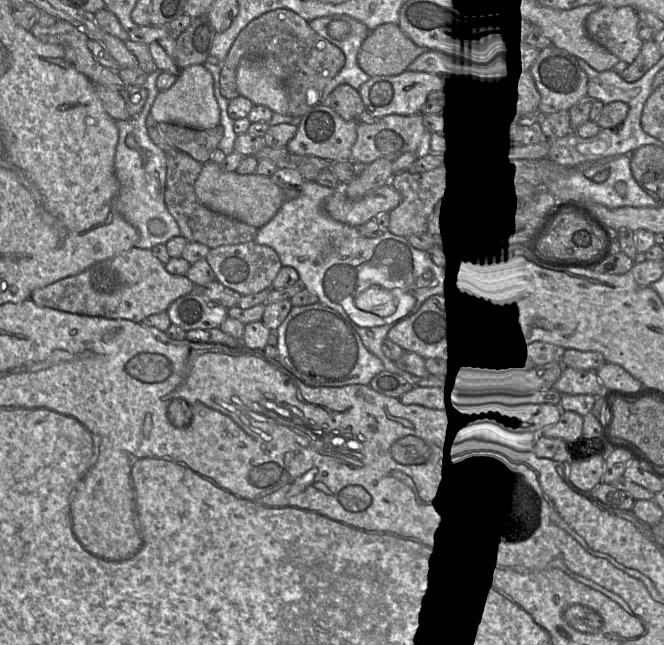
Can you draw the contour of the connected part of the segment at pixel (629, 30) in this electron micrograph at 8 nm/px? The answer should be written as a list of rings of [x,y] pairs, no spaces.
[[[601,6],[587,16],[585,28],[593,41],[631,64],[644,43],[637,34],[638,22],[638,12],[630,6]]]

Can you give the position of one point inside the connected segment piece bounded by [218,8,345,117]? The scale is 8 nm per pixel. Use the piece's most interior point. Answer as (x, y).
(309, 62)

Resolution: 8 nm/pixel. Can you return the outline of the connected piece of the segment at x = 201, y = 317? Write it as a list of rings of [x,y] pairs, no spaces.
[[[194,292],[176,299],[166,312],[172,324],[186,332],[219,328],[228,317],[227,308]]]

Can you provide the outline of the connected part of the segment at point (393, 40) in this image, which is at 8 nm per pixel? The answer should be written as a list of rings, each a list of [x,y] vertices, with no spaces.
[[[383,24],[369,33],[357,61],[370,77],[396,76],[424,52],[404,34],[399,24]]]

